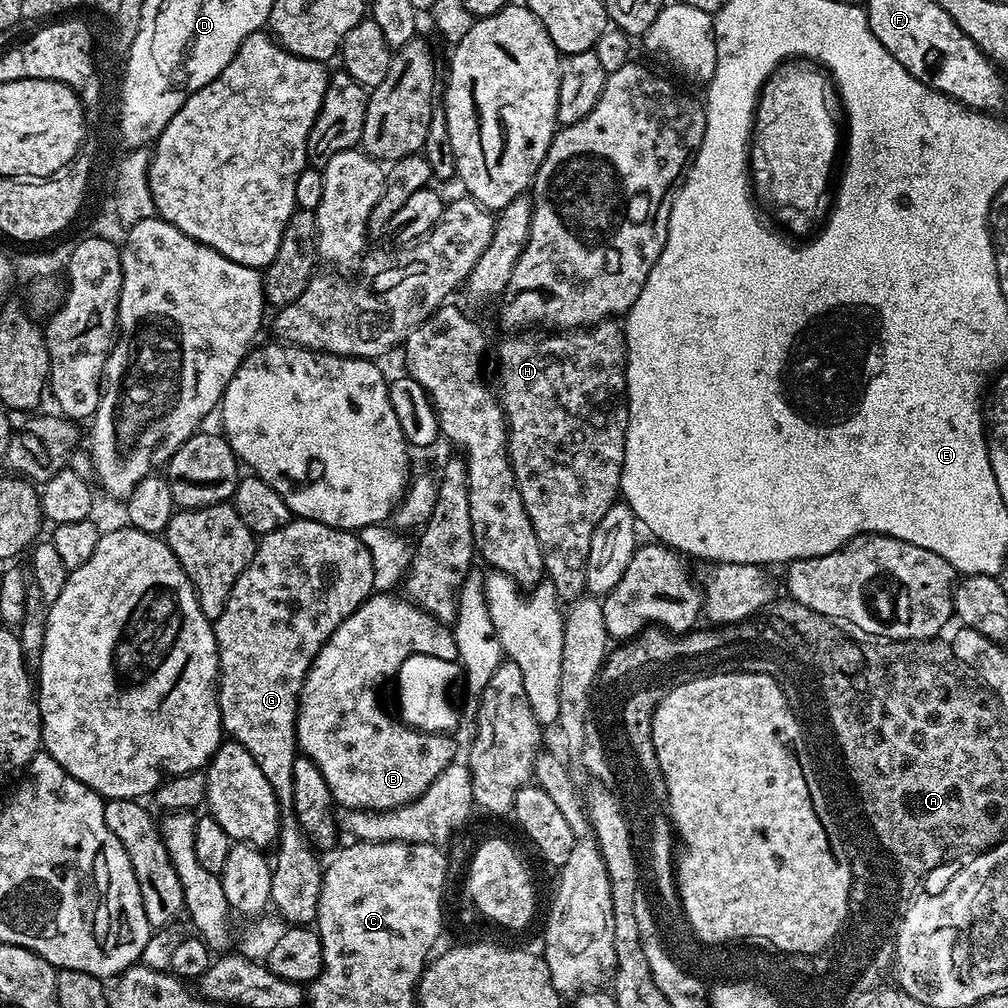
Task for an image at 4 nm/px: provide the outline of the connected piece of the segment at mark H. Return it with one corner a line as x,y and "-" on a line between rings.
611,319
611,320
600,320
600,321
598,321
598,323
597,323
597,324
589,324
589,325
588,325
588,327
587,327
587,328
570,328
570,329
567,329
567,330
556,330
556,331
553,331
553,332
552,332
552,333
551,333
551,334
544,334
544,335
548,335
548,336
532,336
532,335
536,335
536,334
508,334
508,337
506,337
506,338
505,338
505,340
504,340
504,341
502,341
502,342
501,342
501,344
500,344
500,388
499,388
499,387
498,387
498,399
499,399
499,401
500,401
500,407
501,407
501,408
503,408
503,410
504,410
504,418
505,418
505,420
507,420
507,422
508,422
508,460
509,460
509,461
510,461
510,463
511,463
511,464
512,464
512,469
513,469
513,470
514,470
514,478
515,478
515,479
516,479
516,485
517,485
517,486
518,486
518,494
522,494
522,502
523,502
523,503
524,503
524,505
525,505
525,506
526,506
526,514
527,514
527,515
528,515
528,517
529,517
529,518
530,518
530,522
531,522
531,523
532,523
532,525
533,525
533,526
534,526
534,534
535,534
535,535
536,535
536,537
537,537
537,538
538,538
538,542
539,542
539,543
540,543
540,548
541,548
541,549
542,549
542,558
543,558
543,559
544,559
544,570
545,570
545,573
546,573
546,576
547,576
547,579
548,579
548,580
549,580
549,581
550,581
550,583
552,583
552,585
553,585
553,586
554,586
554,590
555,590
555,591
556,591
556,599
557,599
557,600
559,600
559,601
561,601
561,602
563,602
563,603
564,603
564,604
565,604
565,605
569,605
569,604
573,604
573,603
574,603
574,601
575,601
575,600
576,600
576,599
577,599
577,598
578,598
578,597
579,597
579,596
583,596
583,595
585,595
585,592
586,592
586,570
585,570
585,569
584,569
584,567
585,567
585,566
586,566
586,558
590,558
590,538
594,538
594,526
598,526
598,522
602,522
602,514
606,514
606,510
610,510
610,506
611,506
611,505
612,505
612,504
614,504
614,503
617,503
617,500
618,500
618,493
619,493
619,491
620,491
620,475
621,475
621,474
622,474
622,470
623,470
623,469
624,469
624,443
625,443
625,442
626,442
626,430
627,430
627,429
628,429
628,391
627,391
627,390
626,390
626,374
625,374
625,373
624,373
624,367
625,367
625,366
626,366
626,358
625,358
625,357
624,357
624,330
623,330
623,327
621,327
621,325
620,325
620,324
619,324
619,323
617,323
617,321
616,321
616,320
615,320
615,319

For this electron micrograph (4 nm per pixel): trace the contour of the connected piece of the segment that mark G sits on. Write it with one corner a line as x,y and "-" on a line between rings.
294,518
286,526
259,537
256,553
250,558
246,570
242,570
238,582
234,582
222,614
214,621
216,649
218,649
218,658
220,659
220,682
218,685
220,689
220,721
225,733
231,739
238,741
248,751
250,758
254,758
254,762
258,762
258,770
262,770
262,774
266,777
266,782
270,782
270,790
274,790
274,798
278,802
278,810
280,811
280,834
278,843
274,848
276,860
274,856
274,863
272,864
272,881
270,882
271,907
273,909
276,908
277,914
283,916
284,919
288,920
286,922
292,926
308,926
315,921
316,911
318,910
318,898
322,890
322,878
324,877
322,860
320,864
319,858
316,857
318,855
317,849
312,841
308,839
308,835
300,828
300,819
296,817
296,811
294,810
294,762
298,755
296,746
296,715
300,705
300,691
304,686
304,679
314,662
314,658
318,654
318,650
322,650
322,646
328,641
330,634
334,634
334,630
338,630
338,626
342,626
342,622
346,618
350,618
350,614
354,614
354,610
358,610
358,606
362,606
362,602
366,602
368,597
373,595
373,592
374,562
370,562
370,550
366,550
366,546
360,541
359,535
355,531
326,526
322,522
314,522
313,520

